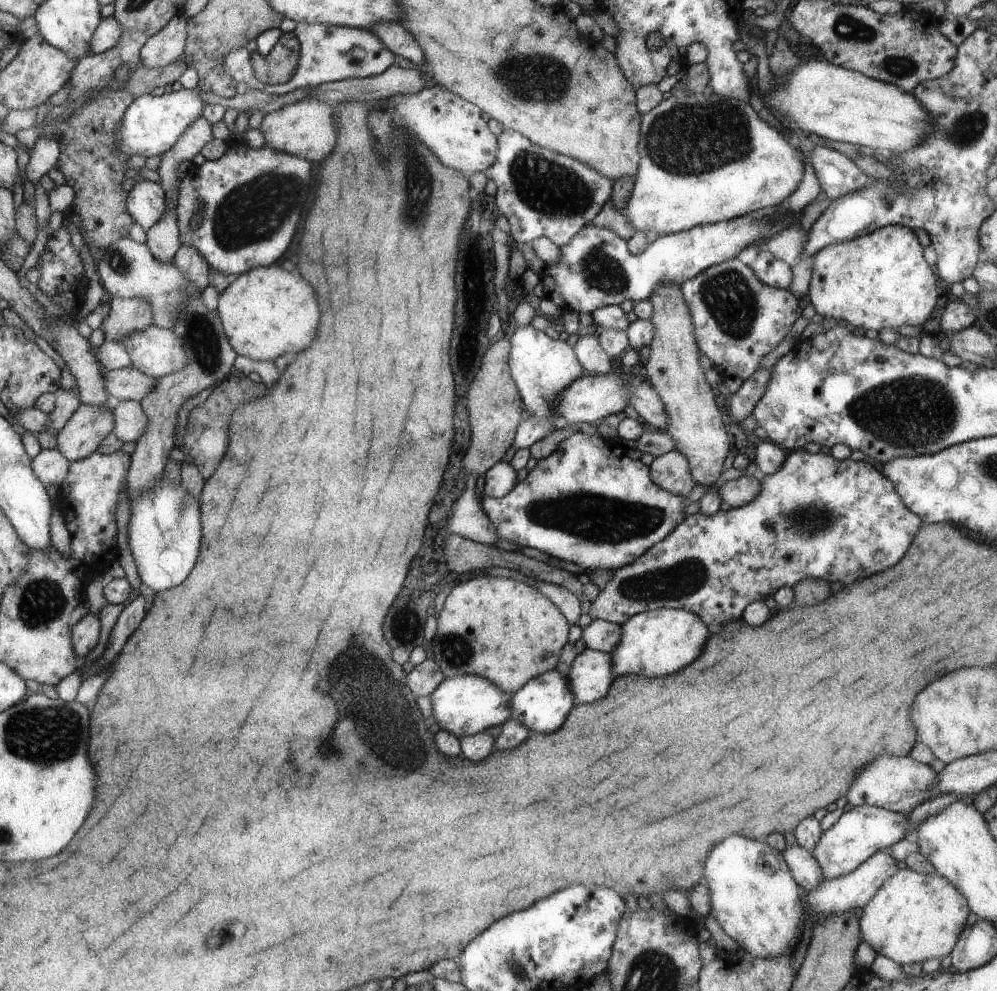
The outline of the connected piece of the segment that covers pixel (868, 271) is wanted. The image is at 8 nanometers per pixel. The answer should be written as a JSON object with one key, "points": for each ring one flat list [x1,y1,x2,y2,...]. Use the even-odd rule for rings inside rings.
{"points":[[886,225,849,241,829,244,813,256,808,300,823,317,828,316,840,324,862,330,879,332,886,327,899,329,904,324,920,327,932,318,932,312,938,304,938,280,924,259,923,250,914,230,902,225]]}

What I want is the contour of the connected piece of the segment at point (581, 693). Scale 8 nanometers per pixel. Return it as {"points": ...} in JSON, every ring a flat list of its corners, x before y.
{"points":[[588,647,574,657,567,676,577,704,588,704,608,696,618,678,613,668,613,656]]}

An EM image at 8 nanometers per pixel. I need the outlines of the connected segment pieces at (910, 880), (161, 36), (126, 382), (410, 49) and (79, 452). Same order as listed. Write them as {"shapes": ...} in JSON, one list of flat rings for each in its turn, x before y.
{"shapes":[[[909,868,896,871,862,909,862,942,902,967,949,955,971,911,967,900,949,880,938,873,927,875]],[[175,16,166,27,148,40,141,50,141,62,150,69,165,67,176,62,186,44,187,18]],[[130,366,104,372,107,391,114,401,140,402,156,386,157,378]],[[378,23,368,30,372,31,395,55,399,54,421,68,425,66,425,54,420,43,400,23]],[[82,403,57,432,57,449,70,462,85,459,96,451,108,434,114,432,115,422,113,406,101,409]]]}

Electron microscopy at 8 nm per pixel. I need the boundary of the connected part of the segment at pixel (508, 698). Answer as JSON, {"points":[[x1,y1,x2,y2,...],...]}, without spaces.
{"points":[[456,675,445,678,431,694,433,713,428,722,436,721,440,729,446,729,458,738,500,726,513,718,513,694,504,692,497,684,482,675]]}

